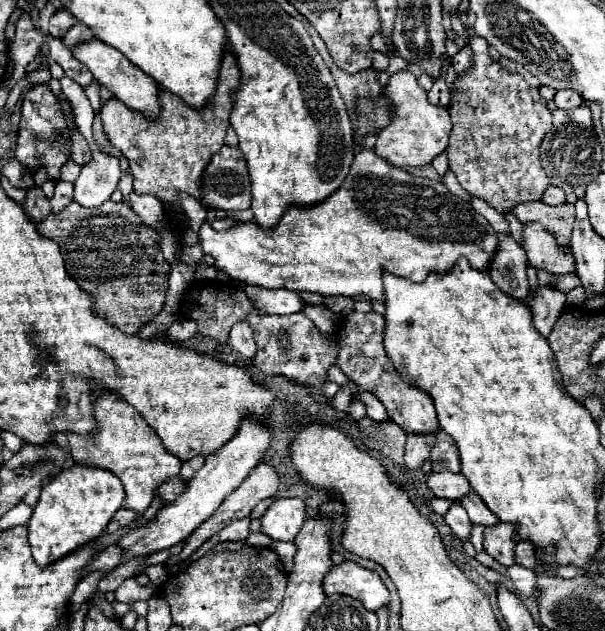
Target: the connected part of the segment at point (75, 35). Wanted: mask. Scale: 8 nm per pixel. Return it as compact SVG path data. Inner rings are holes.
M77 21L77 23L67 31L67 35L63 37L63 43L71 49L75 43L79 43L79 41L89 41L89 39L93 39L91 29L89 29L85 23Z

